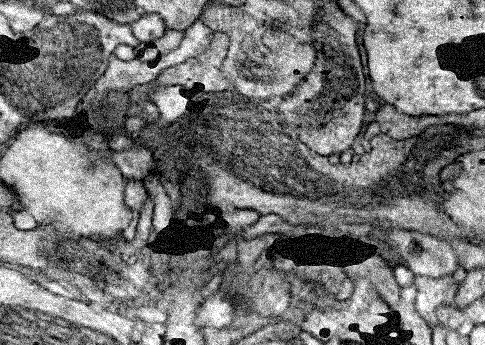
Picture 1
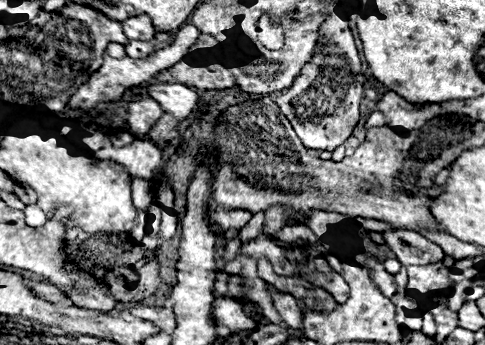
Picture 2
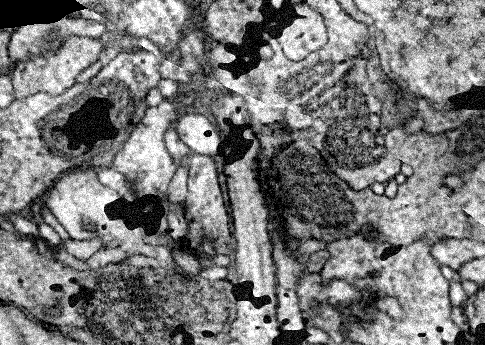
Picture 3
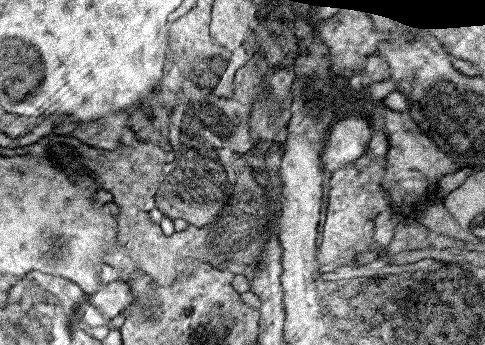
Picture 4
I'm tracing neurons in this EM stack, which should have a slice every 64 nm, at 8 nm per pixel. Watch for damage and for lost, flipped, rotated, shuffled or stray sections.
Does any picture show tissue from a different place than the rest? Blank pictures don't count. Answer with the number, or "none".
none

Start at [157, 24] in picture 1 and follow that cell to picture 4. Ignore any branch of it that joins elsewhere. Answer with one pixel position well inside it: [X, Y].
[376, 71]

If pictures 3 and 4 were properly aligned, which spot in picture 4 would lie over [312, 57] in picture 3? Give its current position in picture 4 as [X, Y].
[225, 51]

